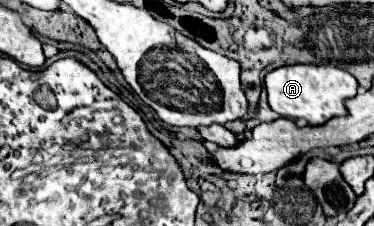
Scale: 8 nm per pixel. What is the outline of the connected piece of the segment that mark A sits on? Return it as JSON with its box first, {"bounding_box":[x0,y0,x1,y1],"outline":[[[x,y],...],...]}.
{"bounding_box":[265,65,357,125],"outline":[[[285,65],[265,75],[269,105],[275,113],[287,119],[303,119],[309,125],[323,125],[331,117],[343,115],[345,99],[357,95],[357,79],[333,65]]]}

